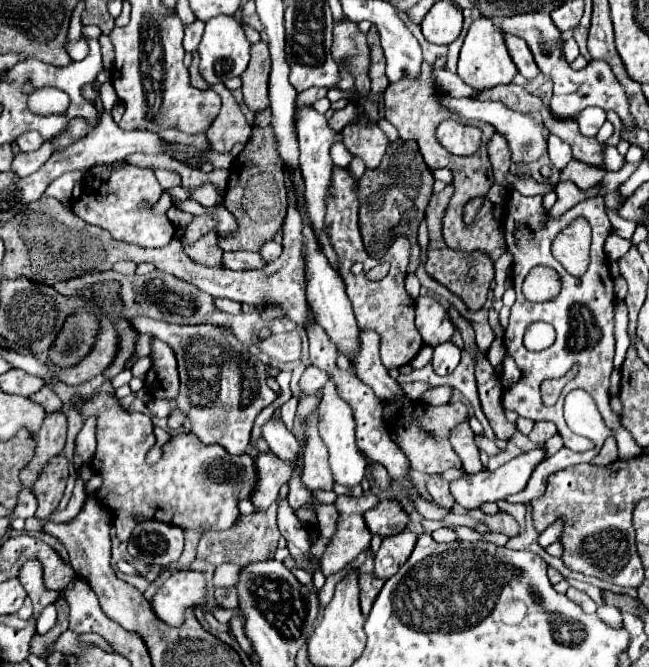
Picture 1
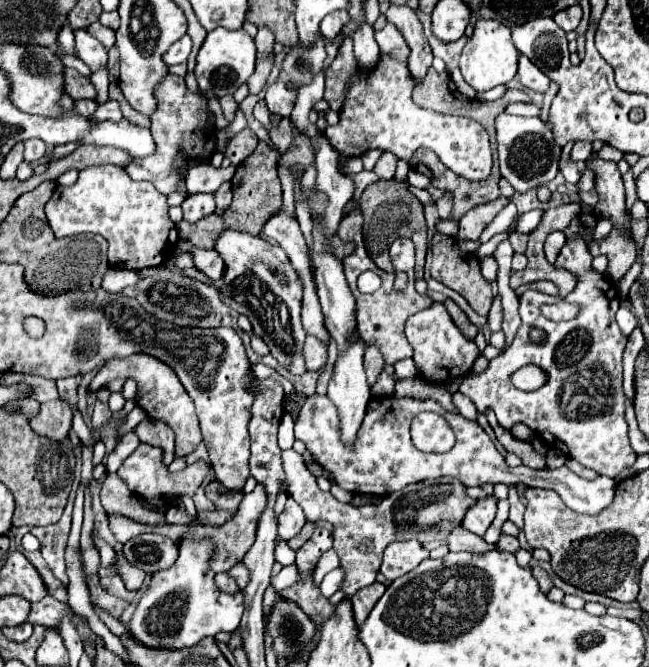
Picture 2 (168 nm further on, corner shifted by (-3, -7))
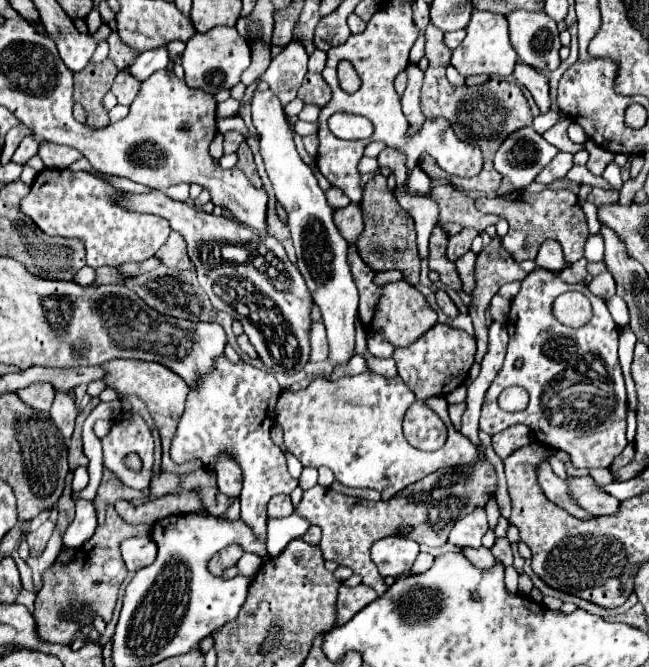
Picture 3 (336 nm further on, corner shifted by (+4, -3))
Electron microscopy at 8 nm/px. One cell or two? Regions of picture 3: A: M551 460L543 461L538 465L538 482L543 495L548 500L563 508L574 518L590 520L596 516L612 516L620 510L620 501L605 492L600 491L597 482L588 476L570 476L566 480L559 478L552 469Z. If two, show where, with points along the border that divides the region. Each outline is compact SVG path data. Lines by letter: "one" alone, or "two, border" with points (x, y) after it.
A: two, border (566, 480), (567, 490), (574, 501), (593, 516)

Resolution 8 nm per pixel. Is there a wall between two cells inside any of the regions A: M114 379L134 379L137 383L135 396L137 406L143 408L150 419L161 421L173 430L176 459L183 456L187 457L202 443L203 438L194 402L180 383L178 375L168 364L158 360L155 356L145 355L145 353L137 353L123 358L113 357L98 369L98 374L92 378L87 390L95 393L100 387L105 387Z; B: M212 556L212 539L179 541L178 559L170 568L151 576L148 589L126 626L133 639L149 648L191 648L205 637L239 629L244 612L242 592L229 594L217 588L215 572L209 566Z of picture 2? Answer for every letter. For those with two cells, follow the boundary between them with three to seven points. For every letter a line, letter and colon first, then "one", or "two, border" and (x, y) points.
A: one
B: one

